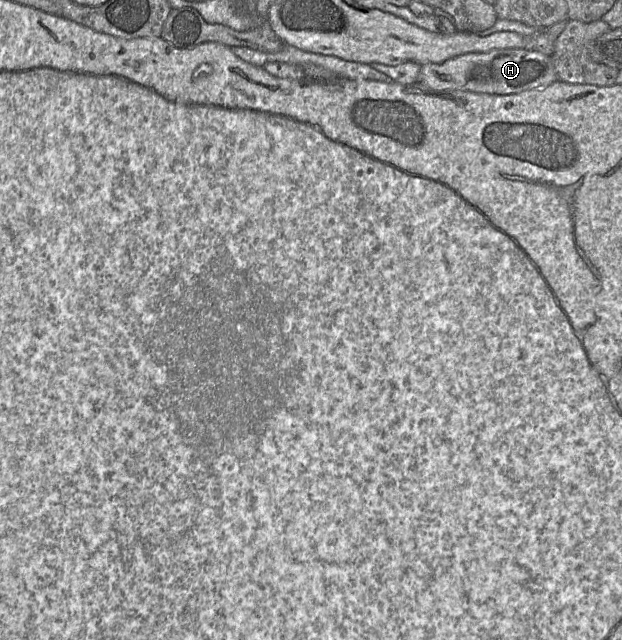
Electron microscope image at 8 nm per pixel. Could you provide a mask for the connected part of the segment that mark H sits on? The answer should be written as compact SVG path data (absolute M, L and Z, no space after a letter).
M494 49L484 53L466 53L439 64L422 65L418 83L435 91L507 95L544 88L555 81L557 75L550 55L526 49Z

